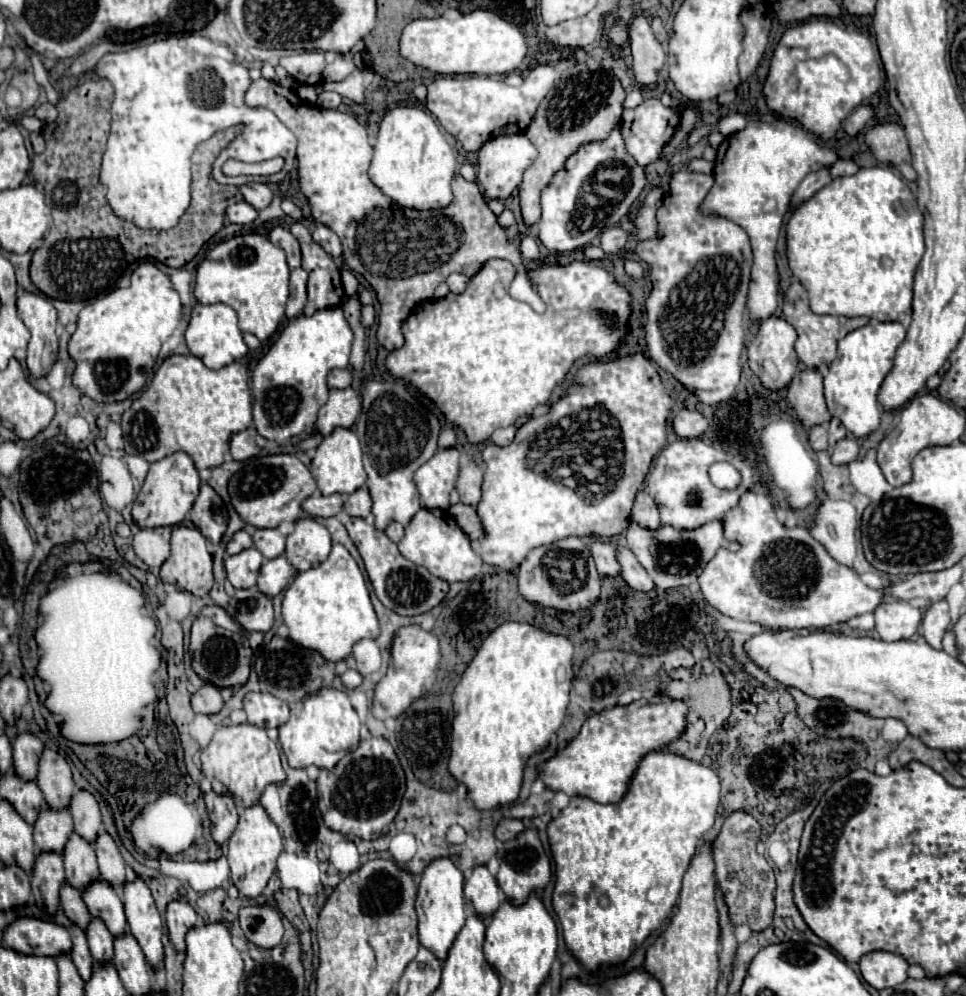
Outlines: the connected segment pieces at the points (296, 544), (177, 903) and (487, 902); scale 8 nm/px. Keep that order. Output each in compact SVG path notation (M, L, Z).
M313 518L295 522L295 530L287 536L285 550L285 556L295 570L303 572L319 566L321 562L327 560L329 552L331 552L331 536L323 524L315 522Z
M171 900L167 904L165 922L169 928L169 940L177 950L185 950L185 932L197 924L197 912L187 900Z
M475 866L469 874L469 878L465 880L465 904L467 908L471 908L471 912L475 912L481 918L491 916L499 904L503 900L501 888L495 880L495 876L491 876L491 872L487 870L487 866Z

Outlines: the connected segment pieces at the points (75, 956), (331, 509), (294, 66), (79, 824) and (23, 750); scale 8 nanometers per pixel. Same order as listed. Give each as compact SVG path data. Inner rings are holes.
M71 924L69 932L71 932L71 940L73 940L73 948L71 948L69 956L75 962L81 978L89 980L91 966L93 966L93 956L89 952L89 946L87 946L87 940L85 940L85 932L77 924Z
M313 492L301 506L305 512L309 512L311 516L337 516L343 508L343 498L341 494L331 494L331 496L323 496L321 492Z
M301 52L295 56L281 58L279 62L297 82L301 84L321 84L323 82L323 68L325 68L325 58L323 52Z
M77 790L69 802L69 810L73 814L75 832L81 834L85 840L93 842L97 834L103 830L101 812L95 796L87 790Z
M21 732L13 740L13 760L17 776L21 776L23 780L35 780L41 752L43 752L43 742L31 732Z

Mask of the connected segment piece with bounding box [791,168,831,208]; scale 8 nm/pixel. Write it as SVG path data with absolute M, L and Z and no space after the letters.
M821 168L817 172L811 172L801 184L799 188L793 192L791 196L791 208L797 208L799 204L803 204L805 200L809 200L817 190L821 190L825 184L831 182L831 176L829 176L829 168Z

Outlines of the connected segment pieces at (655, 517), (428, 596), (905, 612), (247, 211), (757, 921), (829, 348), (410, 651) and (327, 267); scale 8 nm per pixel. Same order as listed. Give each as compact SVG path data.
M647 490L639 492L635 498L635 506L631 512L631 520L645 526L645 528L659 528L661 520L659 520L659 510L655 500L649 496Z
M355 516L345 518L343 524L363 558L365 570L369 574L369 580L373 584L377 598L389 610L403 614L403 616L415 616L415 614L423 614L423 612L431 610L433 606L437 606L445 598L449 584L445 580L433 576L427 568L421 568L421 566L405 560L401 556L401 552L397 550L397 544L391 542L383 530L377 530L365 518L355 518Z
M887 600L873 612L875 632L883 642L897 642L911 638L921 622L919 608L903 600Z
M237 202L229 206L225 214L231 224L251 224L257 218L257 210L247 202Z
M733 812L725 818L719 836L713 840L713 858L715 858L715 876L725 894L731 920L735 924L747 922L751 930L759 932L771 924L773 918L773 892L775 892L775 874L767 860L757 852L761 826L747 812Z
M793 278L789 290L783 294L783 314L785 320L797 330L797 342L795 342L795 352L799 356L799 360L809 366L829 366L833 362L833 358L837 356L837 340L841 336L845 336L847 332L861 328L865 324L869 324L869 318L835 318L835 316L817 316L809 310L809 302L807 302L807 292L801 286L799 280Z
M405 626L397 630L397 636L393 640L391 648L393 666L391 670L381 678L381 682L375 688L375 700L373 700L373 716L379 720L399 716L403 714L413 700L423 696L435 682L435 668L441 660L439 652L439 640L433 632L423 630L421 626Z
M301 222L291 224L291 234L301 244L301 252L303 252L301 266L309 272L309 282L307 282L309 300L305 304L303 314L311 316L315 314L315 310L339 306L343 296L343 286L341 286L339 270L335 270L335 262L331 260L329 254L323 252L323 248L317 242L313 242L309 230Z

